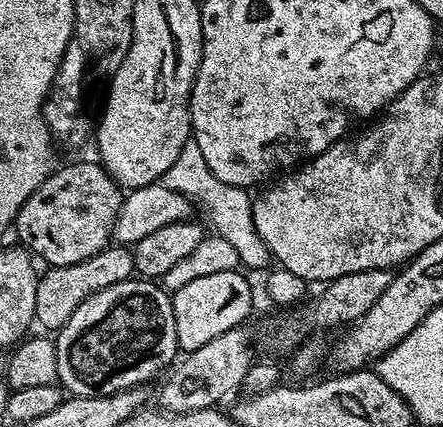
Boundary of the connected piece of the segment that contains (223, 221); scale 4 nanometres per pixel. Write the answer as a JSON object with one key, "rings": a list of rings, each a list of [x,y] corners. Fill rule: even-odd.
{"rings":[[[191,139],[185,144],[183,151],[179,151],[178,157],[175,158],[175,163],[171,163],[171,167],[167,167],[167,171],[161,176],[159,184],[171,187],[171,191],[179,191],[179,195],[189,198],[200,208],[202,205],[209,216],[208,224],[211,229],[213,224],[212,232],[235,246],[235,251],[239,251],[239,259],[246,270],[265,271],[270,268],[269,248],[265,246],[263,239],[259,239],[259,231],[255,231],[253,197],[250,190],[223,183],[223,179],[215,179],[215,175],[211,175],[207,167],[207,159],[203,159],[203,151],[199,151],[199,143]]]}

